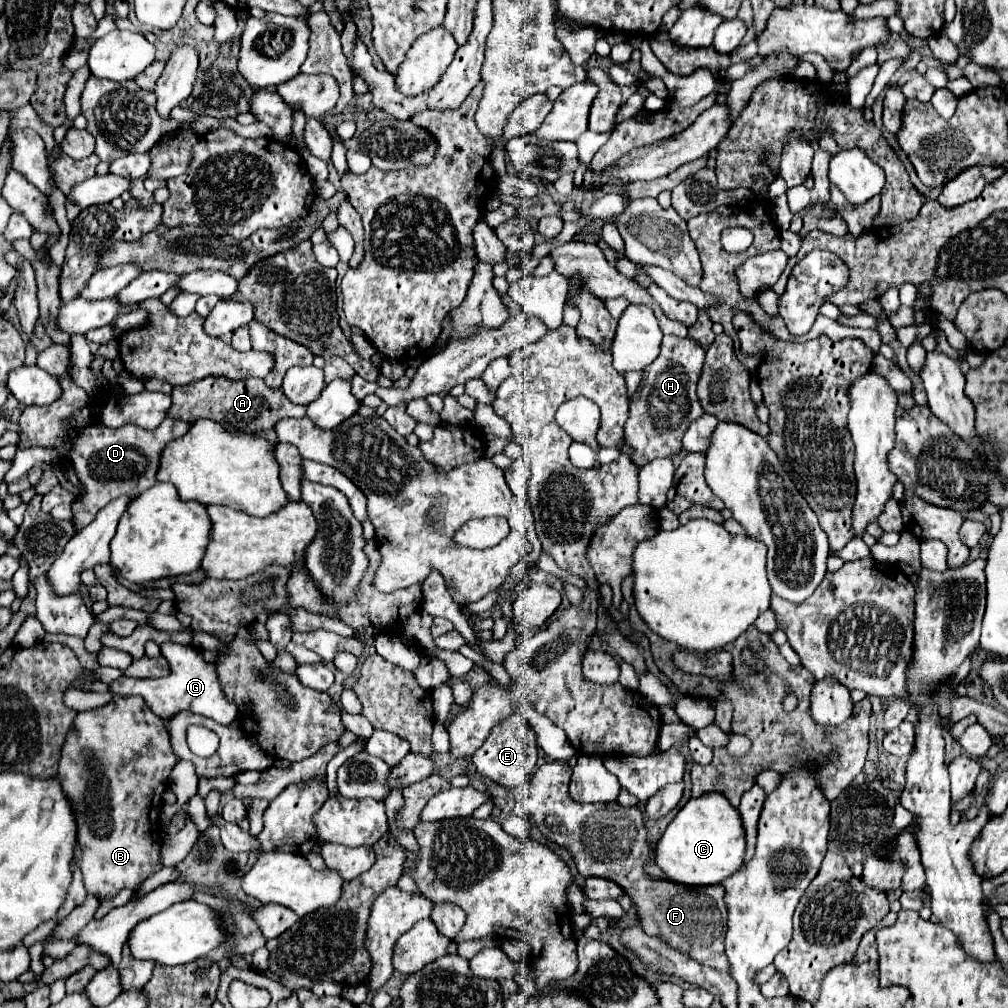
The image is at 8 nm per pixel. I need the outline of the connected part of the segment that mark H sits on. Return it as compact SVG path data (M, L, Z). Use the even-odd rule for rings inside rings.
M664 336L658 358L644 370L642 384L630 400L630 416L624 424L624 444L630 446L632 460L640 466L654 458L672 458L682 452L682 436L690 422L704 414L696 396L696 384L702 374L704 348L690 338Z

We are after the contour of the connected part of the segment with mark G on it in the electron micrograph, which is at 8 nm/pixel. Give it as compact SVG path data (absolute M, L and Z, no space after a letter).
M164 642L162 654L172 668L170 676L156 678L156 680L138 680L138 678L122 676L110 684L110 692L112 694L134 694L134 696L146 698L146 704L150 706L150 710L164 722L168 722L182 710L208 716L222 726L228 726L230 722L234 722L234 718L238 718L238 708L232 702L228 702L228 698L224 698L214 664L206 664L198 648L182 646L176 642Z

